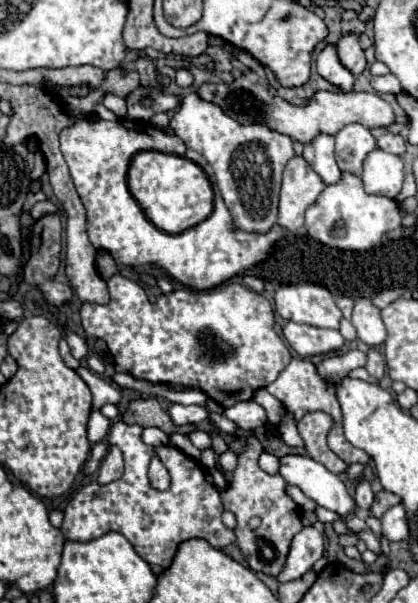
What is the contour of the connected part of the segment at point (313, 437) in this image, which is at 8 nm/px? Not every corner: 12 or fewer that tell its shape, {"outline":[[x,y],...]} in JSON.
{"outline":[[312,412],[298,422],[308,456],[330,472],[348,468],[326,444],[332,418]]}

